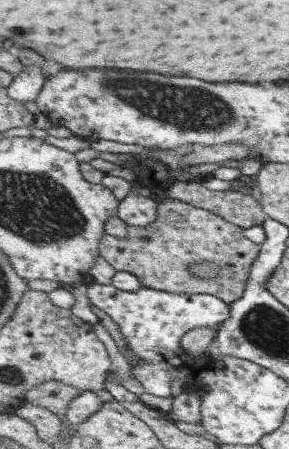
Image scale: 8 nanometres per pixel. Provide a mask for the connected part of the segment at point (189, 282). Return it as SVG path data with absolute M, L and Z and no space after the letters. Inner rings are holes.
M178 199L160 202L157 220L152 225L129 225L128 238L107 236L102 239L101 248L101 255L118 272L133 273L146 287L177 292L178 295L217 295L229 304L237 302L245 294L258 253L260 244L246 238L243 227L230 223L221 215ZM200 262L212 262L218 266L219 275L205 279L193 275L194 265Z

